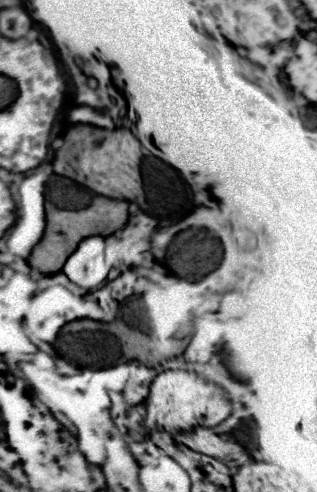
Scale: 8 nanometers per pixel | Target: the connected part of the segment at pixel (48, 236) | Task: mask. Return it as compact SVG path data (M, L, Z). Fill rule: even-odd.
M94 196L90 206L84 210L60 210L52 202L46 204L46 230L42 240L32 250L28 262L30 268L38 268L42 274L52 276L54 272L62 270L66 258L76 250L76 246L88 236L110 236L116 230L124 228L128 222L128 202L126 200L112 200L106 196Z

